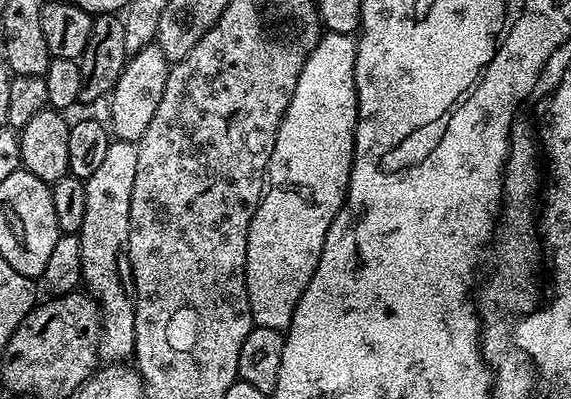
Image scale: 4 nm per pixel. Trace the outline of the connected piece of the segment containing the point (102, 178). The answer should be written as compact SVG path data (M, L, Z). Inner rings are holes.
M110 140L102 165L85 181L87 216L79 234L83 247L83 285L101 307L101 343L97 351L105 363L125 363L134 356L137 302L128 247L131 187L135 187L136 162L134 142Z

